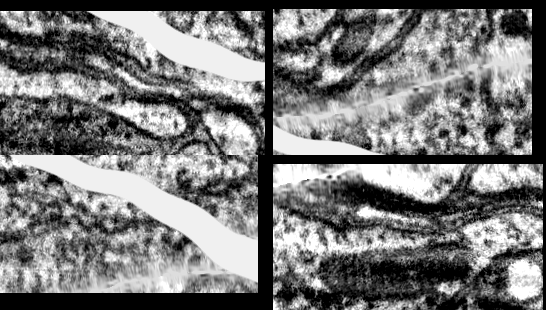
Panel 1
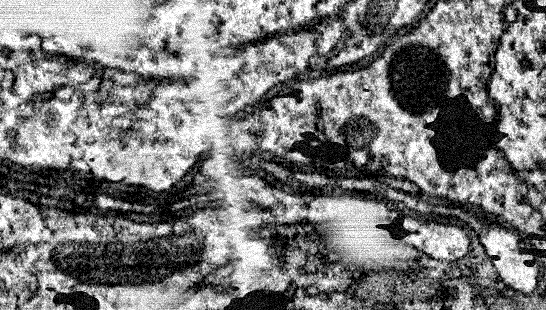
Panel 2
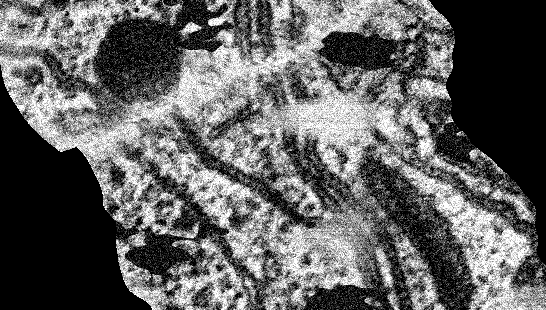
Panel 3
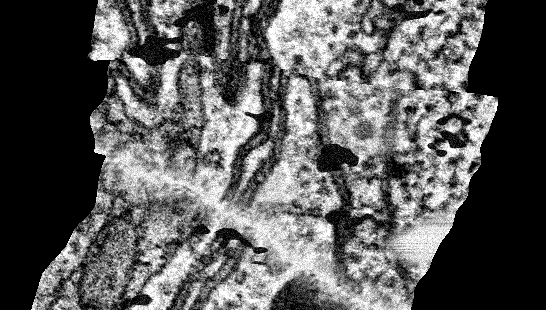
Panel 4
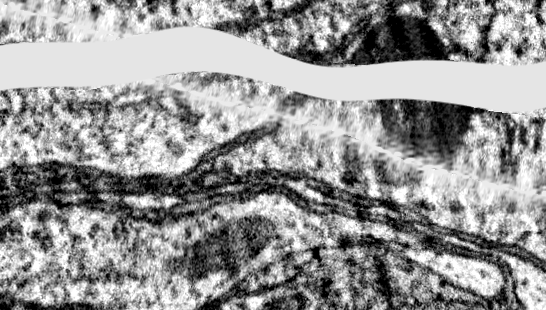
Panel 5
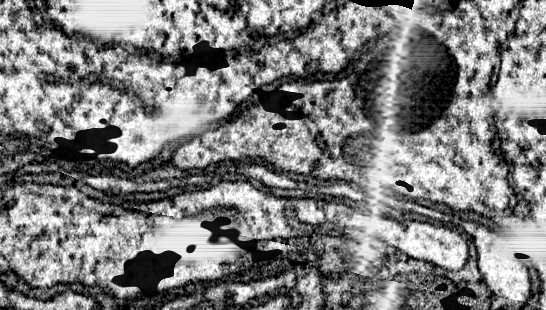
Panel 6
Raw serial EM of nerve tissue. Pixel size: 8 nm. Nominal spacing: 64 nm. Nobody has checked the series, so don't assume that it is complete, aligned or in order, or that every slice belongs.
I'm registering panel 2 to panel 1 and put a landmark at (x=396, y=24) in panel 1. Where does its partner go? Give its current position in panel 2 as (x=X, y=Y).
(x=413, y=9)

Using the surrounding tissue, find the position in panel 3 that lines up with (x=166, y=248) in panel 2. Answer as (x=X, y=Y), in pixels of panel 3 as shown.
(x=404, y=212)

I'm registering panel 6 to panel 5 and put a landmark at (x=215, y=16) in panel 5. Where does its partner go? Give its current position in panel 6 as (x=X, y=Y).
(x=223, y=42)

